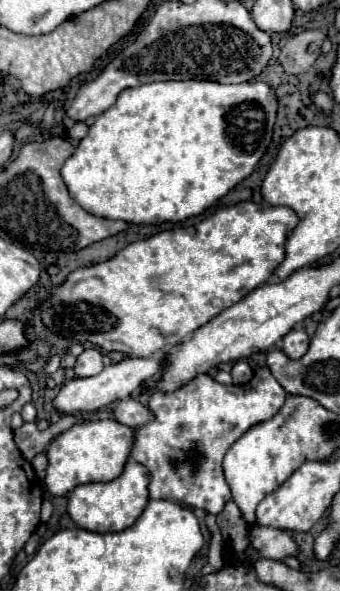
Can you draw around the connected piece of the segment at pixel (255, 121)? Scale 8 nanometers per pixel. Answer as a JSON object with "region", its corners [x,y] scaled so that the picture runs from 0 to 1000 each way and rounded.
{"region":[[[544,135],[544,139],[444,139],[421,142],[403,149],[374,149],[350,159],[350,169],[309,186],[303,193],[285,196],[279,210],[262,217],[262,227],[232,240],[221,250],[215,264],[197,267],[185,277],[179,298],[209,325],[209,335],[262,362],[297,365],[297,369],[326,369],[326,372],[368,372],[385,379],[474,379],[474,376],[526,376],[562,365],[591,362],[603,352],[615,352],[626,342],[656,335],[691,311],[703,311],[715,301],[726,301],[768,264],[779,261],[797,227],[803,227],[803,210],[809,210],[809,190],[815,190],[815,162],[797,146],[779,139],[715,139],[715,142],[644,142],[621,135]]]}

